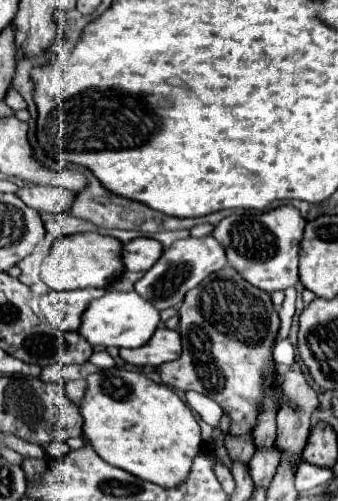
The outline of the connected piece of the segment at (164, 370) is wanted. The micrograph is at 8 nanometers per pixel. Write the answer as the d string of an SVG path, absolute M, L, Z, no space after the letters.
M225 266L223 270L209 274L197 288L185 294L179 318L181 318L179 334L183 334L183 354L175 362L167 362L157 368L161 380L171 388L183 392L195 390L215 400L231 416L231 434L251 432L255 428L255 420L263 400L263 386L265 386L263 368L271 360L273 340L279 330L279 314L273 308L271 296L245 282L239 276L239 272L233 270L231 266Z

